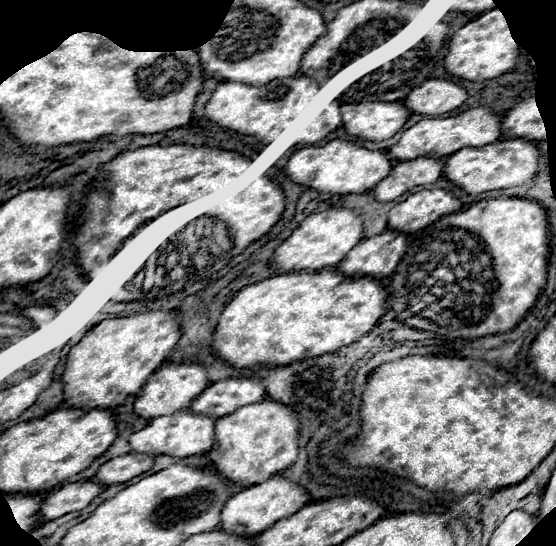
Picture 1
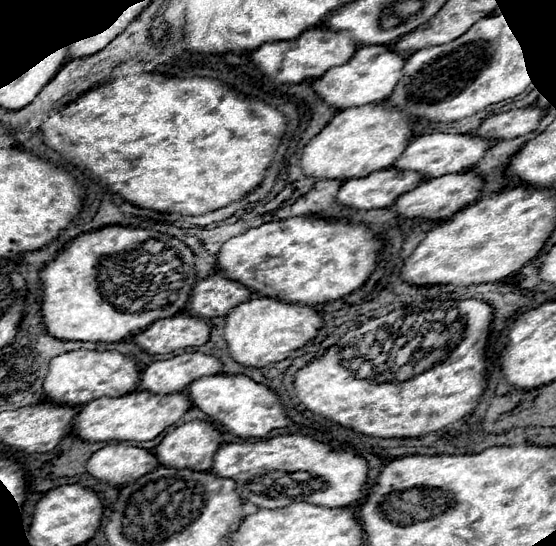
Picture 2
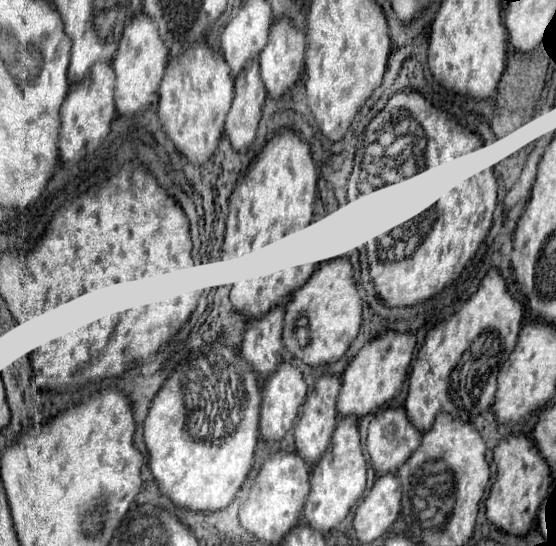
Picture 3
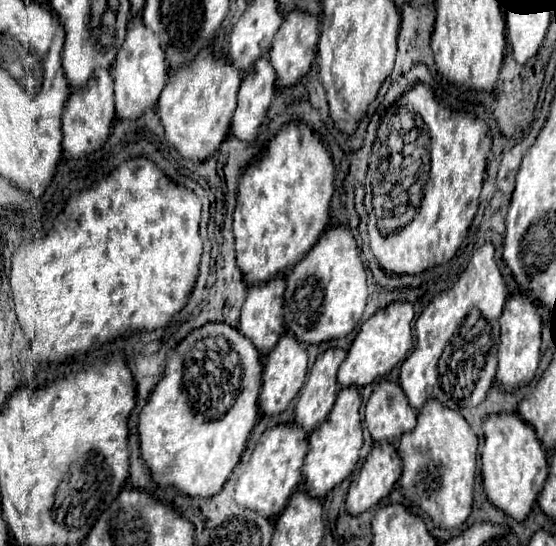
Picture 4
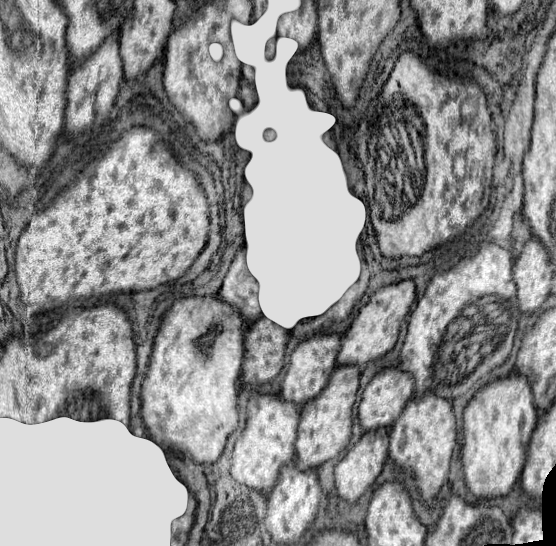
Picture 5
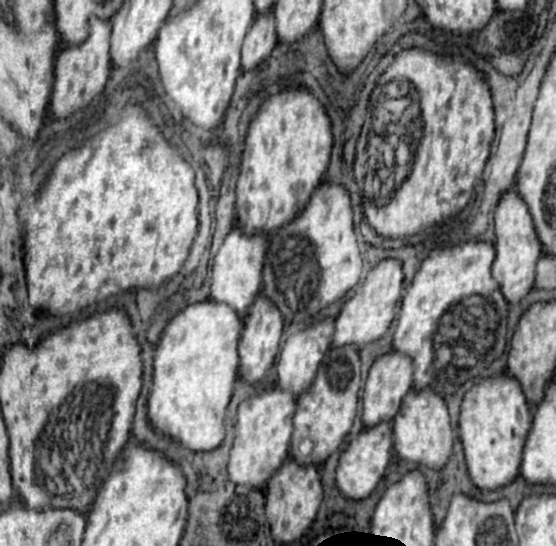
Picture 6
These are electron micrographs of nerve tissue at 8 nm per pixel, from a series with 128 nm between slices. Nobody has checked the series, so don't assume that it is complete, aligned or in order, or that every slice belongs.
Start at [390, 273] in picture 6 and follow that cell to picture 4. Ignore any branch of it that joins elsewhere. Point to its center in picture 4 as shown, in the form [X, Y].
[385, 339]

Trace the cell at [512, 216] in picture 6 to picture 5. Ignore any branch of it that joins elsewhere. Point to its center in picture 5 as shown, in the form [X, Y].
[532, 271]

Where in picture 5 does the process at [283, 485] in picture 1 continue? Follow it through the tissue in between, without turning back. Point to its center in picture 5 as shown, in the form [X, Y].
[143, 35]

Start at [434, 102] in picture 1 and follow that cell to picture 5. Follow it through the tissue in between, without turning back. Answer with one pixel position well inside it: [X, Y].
[357, 472]

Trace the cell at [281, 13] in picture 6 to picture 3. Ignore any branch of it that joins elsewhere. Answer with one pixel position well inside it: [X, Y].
[286, 51]

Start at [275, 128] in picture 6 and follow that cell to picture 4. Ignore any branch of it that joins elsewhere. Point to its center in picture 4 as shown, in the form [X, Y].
[285, 203]

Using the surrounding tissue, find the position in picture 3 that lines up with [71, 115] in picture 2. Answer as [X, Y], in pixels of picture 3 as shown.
[43, 380]

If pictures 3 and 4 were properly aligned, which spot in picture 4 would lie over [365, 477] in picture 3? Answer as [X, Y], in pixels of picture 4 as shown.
[363, 453]

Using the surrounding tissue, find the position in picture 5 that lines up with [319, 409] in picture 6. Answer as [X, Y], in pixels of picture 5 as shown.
[320, 407]

